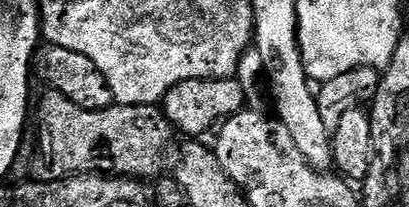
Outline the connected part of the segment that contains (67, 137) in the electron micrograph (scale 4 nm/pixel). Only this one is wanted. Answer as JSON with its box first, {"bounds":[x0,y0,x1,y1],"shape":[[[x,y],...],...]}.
{"bounds":[32,88,176,182],"shape":[[[47,88],[45,92],[38,101],[38,133],[42,136],[42,149],[40,145],[40,156],[32,165],[32,177],[35,182],[61,181],[63,177],[84,173],[131,179],[157,179],[163,176],[166,152],[170,149],[170,140],[176,137],[176,130],[169,119],[163,116],[163,110],[158,105],[115,103],[100,111],[84,111],[84,107],[76,107],[76,103],[72,103],[55,89]]]}

